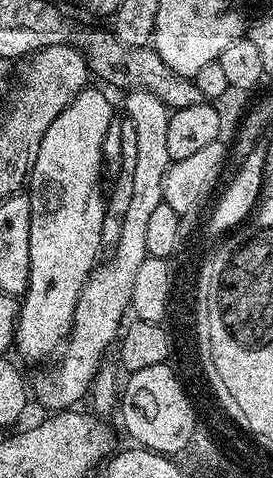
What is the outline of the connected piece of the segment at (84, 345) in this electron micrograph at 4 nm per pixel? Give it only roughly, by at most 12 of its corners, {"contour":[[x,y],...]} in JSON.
{"contour":[[124,95],[135,177],[109,263],[94,266],[57,366],[31,378],[46,411],[90,393],[130,309],[147,223],[164,202],[171,110]]}

